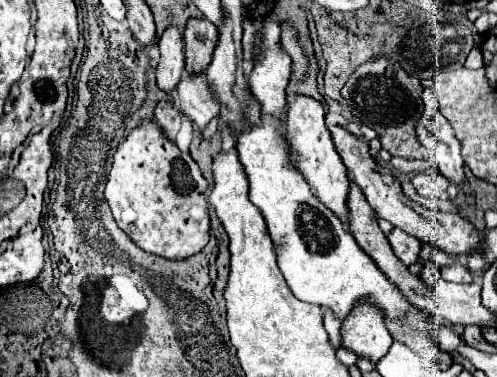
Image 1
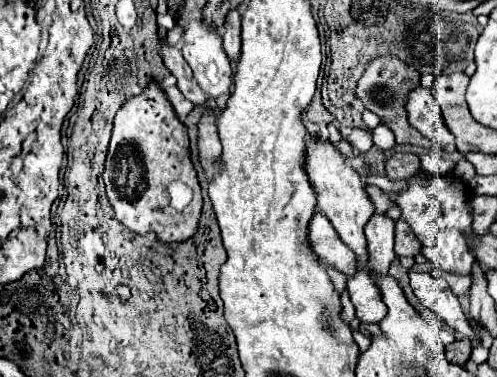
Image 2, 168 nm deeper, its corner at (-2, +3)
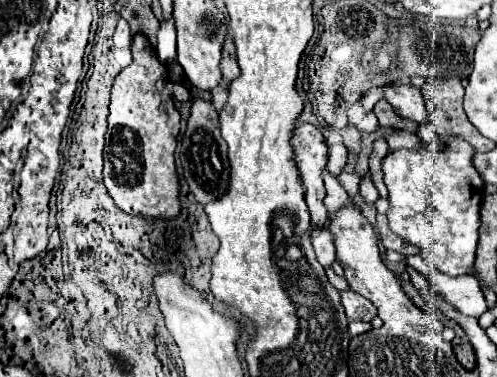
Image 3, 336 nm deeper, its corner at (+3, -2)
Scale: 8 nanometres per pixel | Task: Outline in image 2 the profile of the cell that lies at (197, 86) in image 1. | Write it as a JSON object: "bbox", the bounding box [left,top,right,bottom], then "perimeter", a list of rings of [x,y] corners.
{"bbox":[183,17,231,99],"perimeter":[[[197,17],[193,19],[187,27],[185,27],[185,33],[183,33],[183,57],[185,61],[189,63],[189,67],[193,69],[193,77],[197,79],[197,83],[201,85],[201,89],[217,99],[221,93],[225,93],[231,85],[231,63],[221,47],[221,35],[219,35],[219,29],[207,25],[203,21],[203,17]]]}

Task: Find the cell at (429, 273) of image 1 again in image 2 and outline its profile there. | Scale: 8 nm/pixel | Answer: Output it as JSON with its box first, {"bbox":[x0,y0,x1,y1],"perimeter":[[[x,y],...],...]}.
{"bbox":[409,271,481,343],"perimeter":[[[409,271],[409,277],[411,277],[411,289],[413,289],[415,297],[427,309],[431,309],[435,315],[443,317],[451,329],[455,329],[463,337],[471,339],[471,343],[481,341],[477,329],[471,325],[467,315],[463,313],[459,299],[453,295],[453,291],[445,279],[435,279],[431,273],[415,273],[415,271]]]}

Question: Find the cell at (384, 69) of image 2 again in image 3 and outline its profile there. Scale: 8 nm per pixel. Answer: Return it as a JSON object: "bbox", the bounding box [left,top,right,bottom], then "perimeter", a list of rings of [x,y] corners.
{"bbox":[374,100,418,134],"perimeter":[[[380,100],[376,106],[374,106],[374,114],[380,122],[382,128],[392,128],[392,130],[408,130],[412,134],[416,134],[418,126],[416,124],[410,124],[410,120],[402,120],[400,116],[394,114],[394,110],[390,108],[390,104],[386,100]]]}

